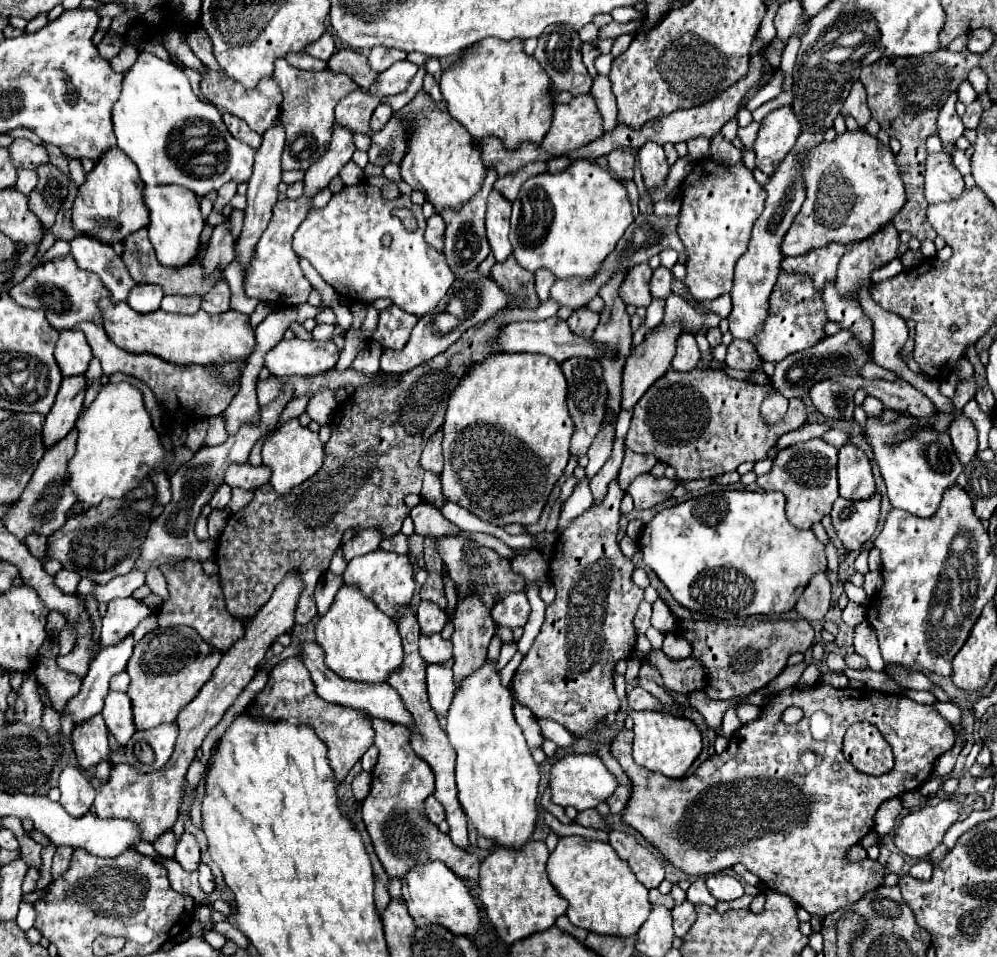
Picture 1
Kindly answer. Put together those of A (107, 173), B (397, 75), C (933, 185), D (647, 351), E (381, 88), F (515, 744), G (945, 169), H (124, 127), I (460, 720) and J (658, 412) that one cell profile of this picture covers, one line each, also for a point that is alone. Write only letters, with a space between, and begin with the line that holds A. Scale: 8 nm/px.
A
B E
C G
D
F I
H
J

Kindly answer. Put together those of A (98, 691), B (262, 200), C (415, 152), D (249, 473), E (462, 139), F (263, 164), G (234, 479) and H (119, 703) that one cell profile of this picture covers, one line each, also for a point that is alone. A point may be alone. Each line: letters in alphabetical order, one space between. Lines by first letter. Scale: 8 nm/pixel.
A
B F
C E
D G
H

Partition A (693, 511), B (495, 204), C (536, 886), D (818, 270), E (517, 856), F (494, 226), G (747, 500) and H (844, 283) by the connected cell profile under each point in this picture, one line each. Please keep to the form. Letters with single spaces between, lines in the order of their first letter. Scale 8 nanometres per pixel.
A G
B F
C E
D
H

